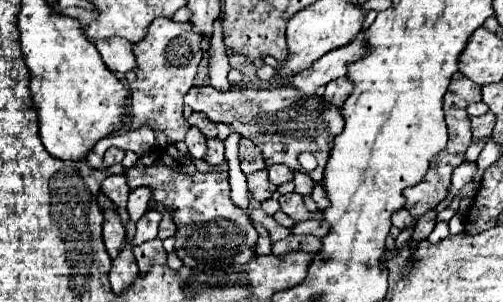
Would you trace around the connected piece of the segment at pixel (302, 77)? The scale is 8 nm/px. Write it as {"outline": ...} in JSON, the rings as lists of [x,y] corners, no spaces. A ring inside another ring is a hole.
{"outline":[[[359,36],[351,44],[345,44],[343,48],[327,52],[311,68],[295,74],[291,80],[291,88],[303,94],[313,94],[319,86],[325,86],[327,82],[345,76],[347,74],[345,64],[359,60],[363,54],[365,54],[365,44],[363,44],[363,38]]]}

